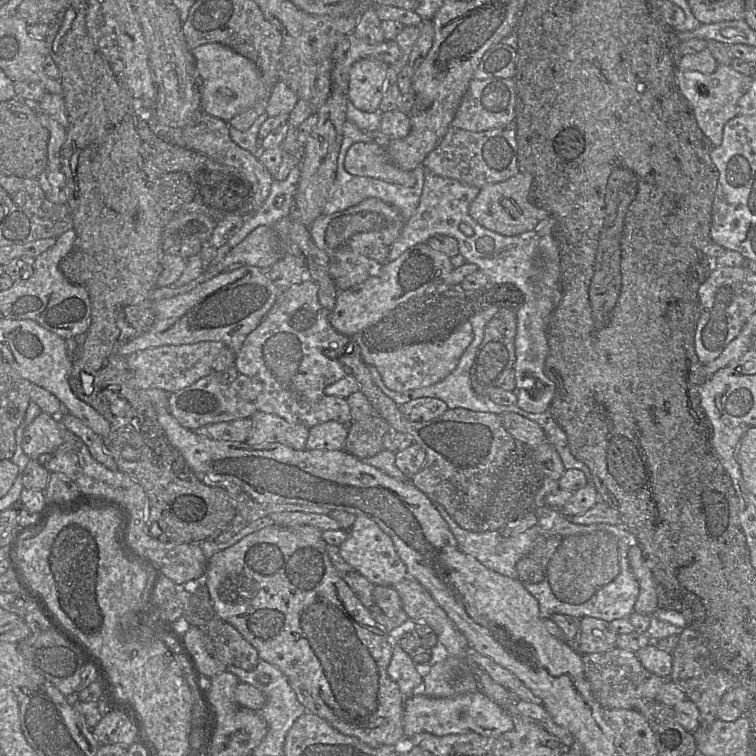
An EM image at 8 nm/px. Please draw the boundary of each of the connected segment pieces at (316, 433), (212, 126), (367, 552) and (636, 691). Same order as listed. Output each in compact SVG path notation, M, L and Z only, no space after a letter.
M337 421L318 424L309 430L306 449L344 450L347 434L348 425Z
M153 111L147 112L147 122L153 132L161 139L204 154L214 161L236 169L250 184L251 211L256 212L267 199L273 182L273 176L260 162L258 154L239 147L230 137L229 124L222 119L202 113L198 122L182 128L171 128L156 122Z
M356 516L347 539L339 546L342 558L374 585L392 586L408 577L406 565L396 552L394 543L381 528L365 516Z
M620 648L583 655L585 676L596 700L607 709L635 709L643 700L656 699L668 678L662 678L647 671L635 652Z

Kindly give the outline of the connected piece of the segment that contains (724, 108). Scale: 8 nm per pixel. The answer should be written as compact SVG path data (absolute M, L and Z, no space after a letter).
M724 64L718 65L710 74L682 70L677 67L675 76L681 93L693 109L699 128L711 141L713 147L719 146L723 140L724 126L729 120L738 116L737 103L749 90L754 78Z

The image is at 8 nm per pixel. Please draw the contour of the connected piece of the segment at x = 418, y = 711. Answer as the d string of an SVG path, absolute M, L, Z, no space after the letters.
M481 691L448 698L428 697L417 692L404 701L403 731L405 738L412 738L424 732L436 736L475 732L483 737L494 739L512 730L513 727L512 717Z

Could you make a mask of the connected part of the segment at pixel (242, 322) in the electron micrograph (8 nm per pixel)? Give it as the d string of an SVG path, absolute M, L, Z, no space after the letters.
M246 265L222 272L188 293L154 301L155 321L152 327L123 345L119 354L127 357L148 348L203 341L223 342L237 354L246 337L258 327L282 292L262 268Z

